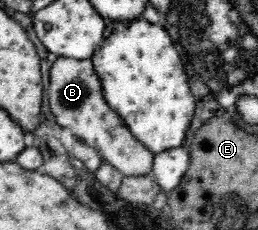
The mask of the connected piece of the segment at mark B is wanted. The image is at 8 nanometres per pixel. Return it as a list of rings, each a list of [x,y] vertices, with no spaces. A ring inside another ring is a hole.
[[[58,58],[52,66],[48,100],[51,111],[60,126],[69,128],[74,135],[98,151],[103,161],[115,166],[123,176],[144,176],[150,174],[154,156],[144,145],[137,142],[124,125],[122,117],[110,109],[104,96],[100,80],[94,72],[90,59]]]

